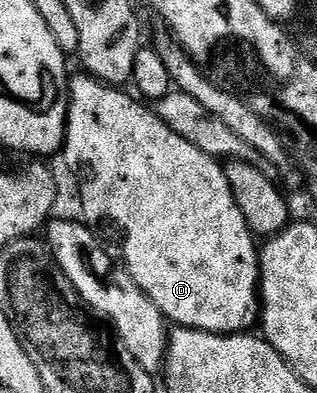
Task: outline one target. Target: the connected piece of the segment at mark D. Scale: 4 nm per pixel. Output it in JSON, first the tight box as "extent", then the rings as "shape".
{"extent":[62,75,262,335],"shape":[[[87,75],[79,76],[80,77],[73,76],[68,83],[68,126],[64,128],[64,147],[62,150],[62,158],[64,157],[65,163],[68,164],[69,171],[72,172],[73,179],[76,180],[76,189],[80,192],[81,203],[88,209],[108,209],[109,215],[112,216],[122,228],[124,228],[125,262],[123,261],[123,264],[126,266],[128,276],[132,277],[136,286],[138,286],[138,288],[140,288],[142,292],[145,293],[145,295],[148,296],[148,298],[151,299],[152,302],[161,309],[161,311],[164,312],[165,318],[167,318],[173,326],[181,329],[197,329],[203,333],[222,333],[225,335],[229,333],[249,332],[249,330],[253,328],[251,325],[254,324],[255,321],[257,324],[258,318],[262,313],[262,306],[260,303],[260,254],[258,252],[257,238],[254,236],[252,228],[246,223],[246,219],[242,215],[242,211],[234,199],[232,188],[224,174],[224,165],[221,164],[217,158],[206,155],[202,151],[198,151],[198,147],[193,147],[191,143],[186,143],[186,139],[182,139],[182,135],[174,135],[174,131],[170,131],[170,127],[166,127],[166,123],[162,123],[162,119],[156,116],[155,112],[153,112],[147,104],[141,103],[135,96],[132,96],[133,98],[127,97],[127,95],[124,94],[125,90],[123,88],[106,85],[103,81],[97,81],[95,77]]]}

